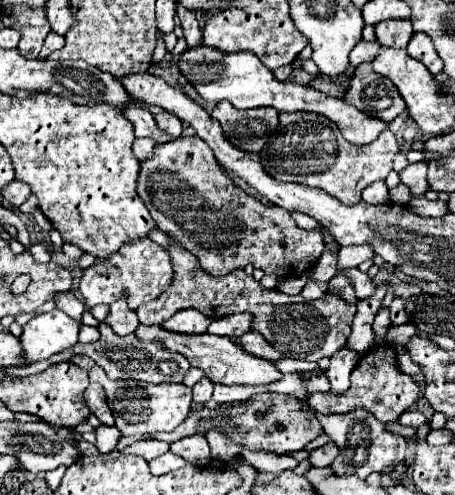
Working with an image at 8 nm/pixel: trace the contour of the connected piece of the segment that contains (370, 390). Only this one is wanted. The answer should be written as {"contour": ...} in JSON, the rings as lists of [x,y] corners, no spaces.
{"contour":[[[373,345],[371,349],[367,349],[365,357],[361,357],[359,363],[355,365],[351,373],[351,385],[345,393],[341,395],[335,395],[331,391],[311,393],[307,401],[317,413],[323,413],[323,415],[347,413],[357,407],[363,407],[371,411],[379,421],[389,423],[389,421],[397,421],[399,415],[403,415],[413,403],[417,403],[417,399],[419,399],[419,385],[399,369],[397,351],[391,349],[391,345]]]}

